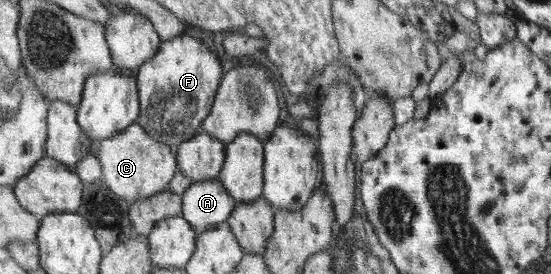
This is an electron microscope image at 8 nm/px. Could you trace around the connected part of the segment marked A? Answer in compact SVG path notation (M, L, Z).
M219 176L209 181L195 181L183 194L182 216L200 234L228 221L237 203Z

